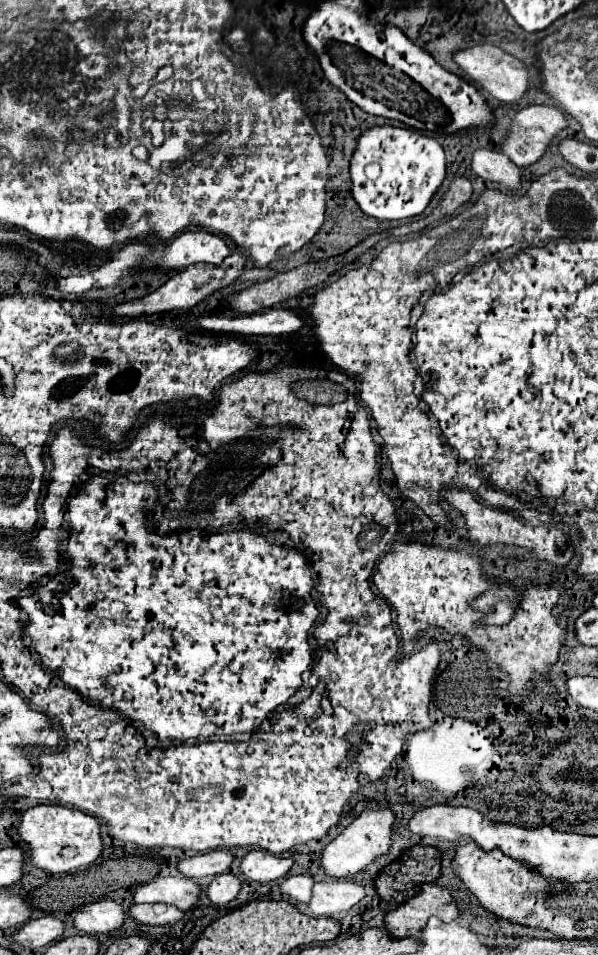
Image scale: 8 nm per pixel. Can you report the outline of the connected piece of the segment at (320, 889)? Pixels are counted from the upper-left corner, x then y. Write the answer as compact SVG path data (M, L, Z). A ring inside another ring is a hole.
M325 881L313 885L313 897L307 903L307 909L315 917L331 917L349 911L357 901L361 901L365 889L351 881Z

